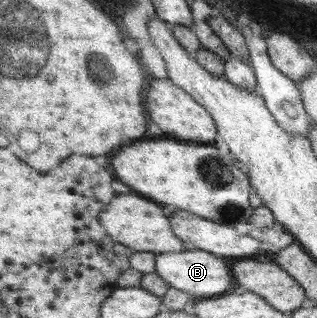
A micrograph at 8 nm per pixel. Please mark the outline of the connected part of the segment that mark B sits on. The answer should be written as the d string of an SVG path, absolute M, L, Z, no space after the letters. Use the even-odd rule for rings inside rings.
M194 250L182 253L158 254L155 257L155 272L170 286L192 293L195 297L214 297L226 293L232 285L236 285L233 273L222 256L212 255L209 252Z

